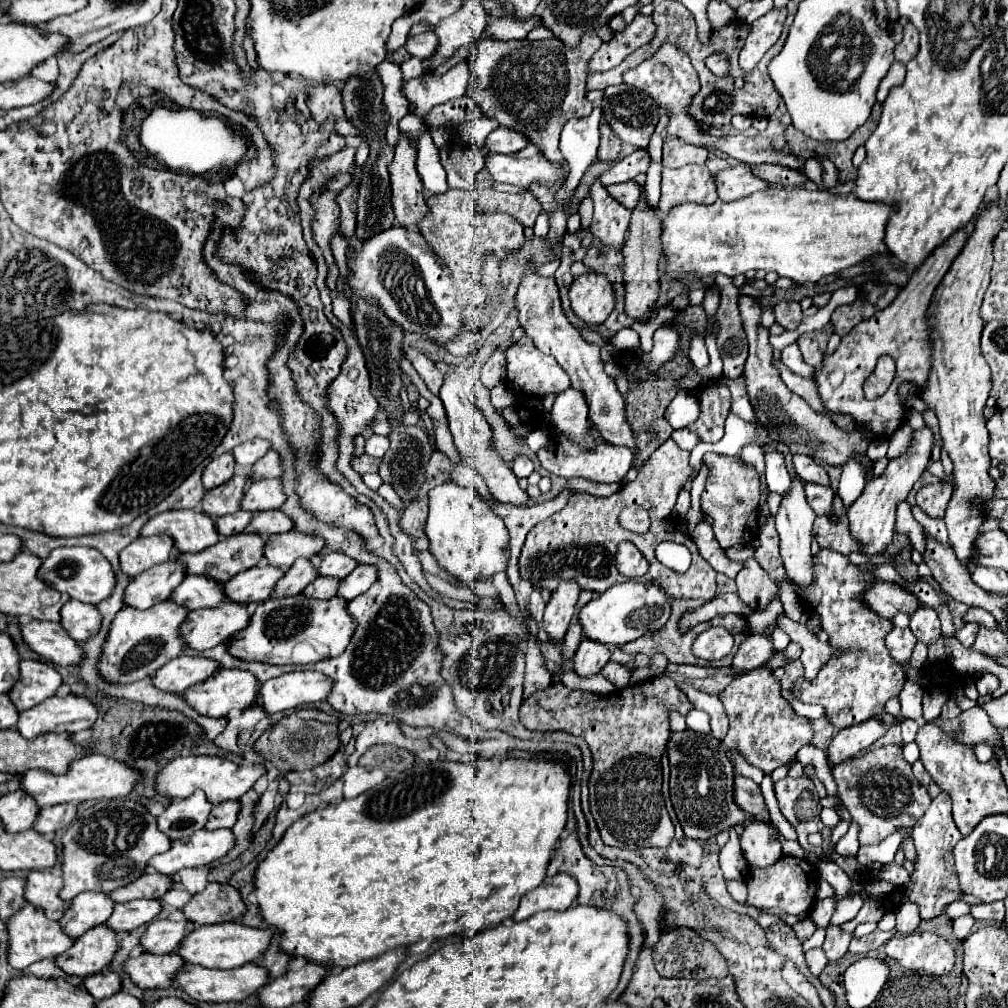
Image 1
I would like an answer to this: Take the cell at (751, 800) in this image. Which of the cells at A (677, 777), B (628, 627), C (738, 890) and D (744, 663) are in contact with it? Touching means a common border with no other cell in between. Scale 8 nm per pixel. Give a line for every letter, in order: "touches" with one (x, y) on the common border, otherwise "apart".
A: touches (735, 800)
B: apart
C: apart
D: apart

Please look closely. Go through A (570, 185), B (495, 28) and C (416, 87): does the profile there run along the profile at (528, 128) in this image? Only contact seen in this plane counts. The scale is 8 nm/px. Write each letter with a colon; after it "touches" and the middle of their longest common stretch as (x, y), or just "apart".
A: touches (560, 133)
B: touches (504, 39)
C: touches (470, 74)

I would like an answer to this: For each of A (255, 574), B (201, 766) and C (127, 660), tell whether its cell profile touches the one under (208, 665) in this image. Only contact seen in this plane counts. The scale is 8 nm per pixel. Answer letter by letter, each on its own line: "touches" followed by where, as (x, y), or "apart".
A: apart
B: apart
C: touches (164, 664)

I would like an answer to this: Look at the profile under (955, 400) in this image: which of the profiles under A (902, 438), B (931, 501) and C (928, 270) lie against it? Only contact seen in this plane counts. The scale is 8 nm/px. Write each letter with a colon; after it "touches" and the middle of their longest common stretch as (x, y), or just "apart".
A: apart
B: touches (948, 501)
C: touches (934, 291)

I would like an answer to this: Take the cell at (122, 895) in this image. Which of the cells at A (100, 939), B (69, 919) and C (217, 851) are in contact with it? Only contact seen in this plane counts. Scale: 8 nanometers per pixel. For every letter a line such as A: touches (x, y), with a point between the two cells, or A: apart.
A: apart
B: touches (111, 899)
C: touches (161, 872)

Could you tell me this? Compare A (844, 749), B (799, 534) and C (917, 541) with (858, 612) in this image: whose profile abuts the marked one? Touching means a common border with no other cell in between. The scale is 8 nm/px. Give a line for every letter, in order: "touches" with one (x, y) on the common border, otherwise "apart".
A: touches (859, 722)
B: touches (812, 573)
C: apart

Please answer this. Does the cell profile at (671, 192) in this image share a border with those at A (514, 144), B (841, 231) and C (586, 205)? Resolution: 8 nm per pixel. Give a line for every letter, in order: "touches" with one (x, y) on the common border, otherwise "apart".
A: apart
B: touches (692, 202)
C: apart

